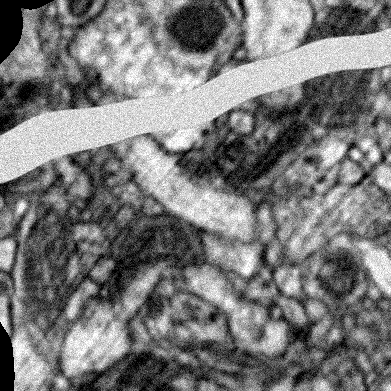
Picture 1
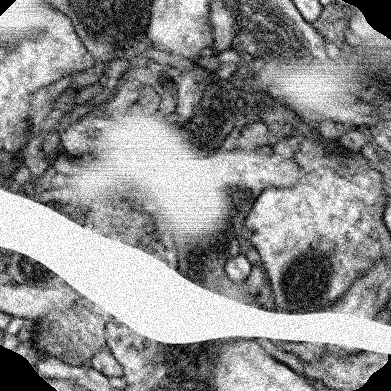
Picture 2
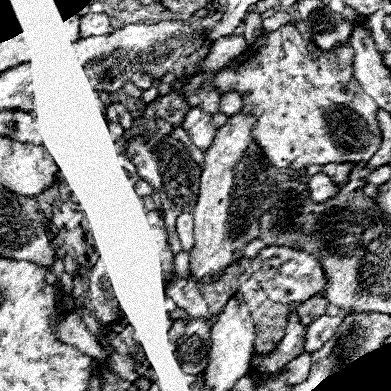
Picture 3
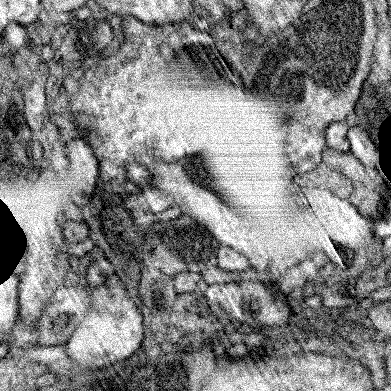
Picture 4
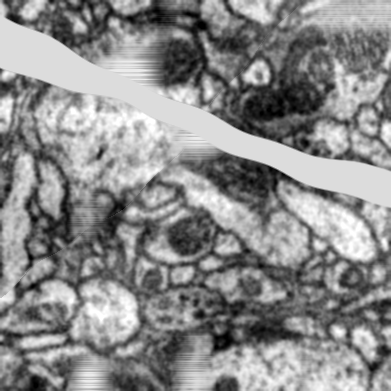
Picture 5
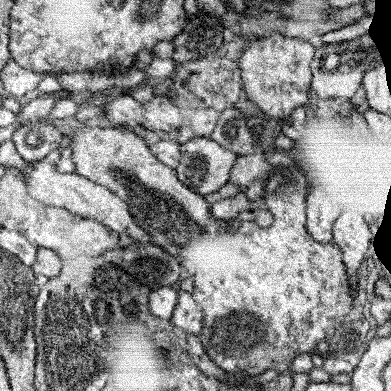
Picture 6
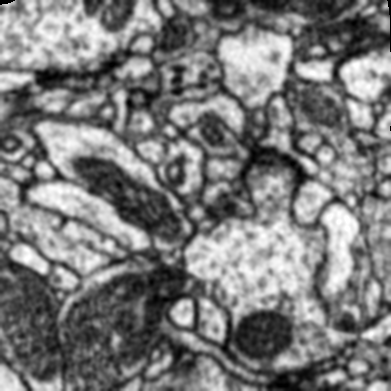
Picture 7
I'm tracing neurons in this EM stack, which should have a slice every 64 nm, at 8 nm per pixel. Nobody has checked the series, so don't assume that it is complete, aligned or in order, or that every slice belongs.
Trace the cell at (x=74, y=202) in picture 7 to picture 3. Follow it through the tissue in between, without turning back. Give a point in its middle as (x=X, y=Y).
(x=231, y=334)

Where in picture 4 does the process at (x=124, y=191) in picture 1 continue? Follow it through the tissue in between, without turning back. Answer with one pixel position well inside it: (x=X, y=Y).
(x=149, y=199)

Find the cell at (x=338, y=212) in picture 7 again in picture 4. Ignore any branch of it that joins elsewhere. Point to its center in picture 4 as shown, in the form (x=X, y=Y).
(x=48, y=263)

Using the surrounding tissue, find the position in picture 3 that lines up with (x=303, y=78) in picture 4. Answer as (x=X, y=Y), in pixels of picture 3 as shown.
(x=362, y=252)

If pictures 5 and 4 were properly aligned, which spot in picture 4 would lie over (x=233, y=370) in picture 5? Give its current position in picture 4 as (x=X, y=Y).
(x=233, y=389)

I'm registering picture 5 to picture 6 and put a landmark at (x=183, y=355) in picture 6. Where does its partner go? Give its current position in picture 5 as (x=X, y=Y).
(x=217, y=46)

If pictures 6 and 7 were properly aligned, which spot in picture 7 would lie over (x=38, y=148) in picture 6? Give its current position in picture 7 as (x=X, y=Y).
(x=20, y=150)

